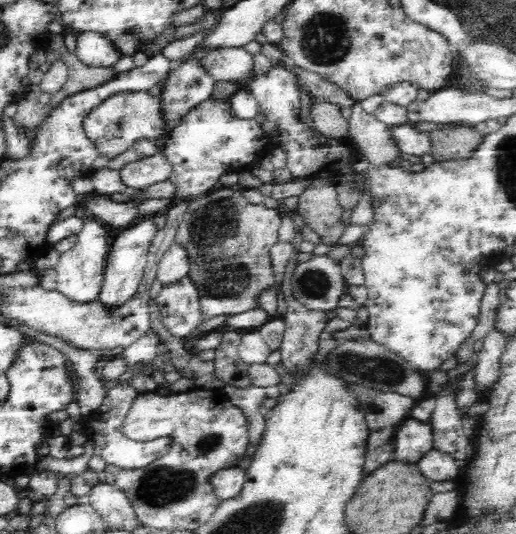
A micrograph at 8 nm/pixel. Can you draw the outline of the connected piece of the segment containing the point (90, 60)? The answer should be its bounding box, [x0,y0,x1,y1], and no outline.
[74,31,123,68]

